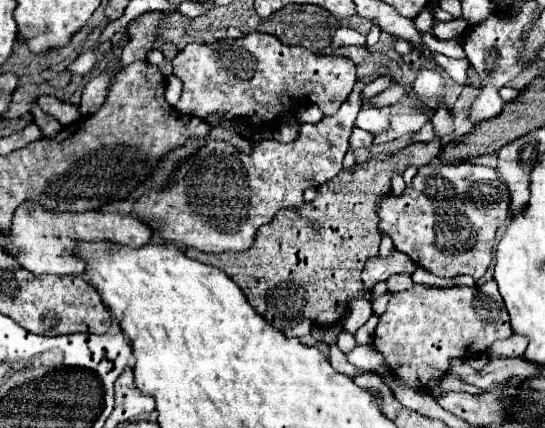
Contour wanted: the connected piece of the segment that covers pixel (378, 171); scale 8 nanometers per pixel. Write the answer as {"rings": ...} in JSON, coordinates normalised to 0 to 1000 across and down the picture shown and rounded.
{"rings":[[[800,327],[785,332],[785,336],[763,332],[763,336],[752,336],[727,355],[701,355],[701,360],[672,374],[668,383],[653,383],[639,402],[624,402],[617,416],[594,425],[583,439],[583,458],[572,472],[561,472],[550,486],[514,491],[495,523],[488,523],[473,537],[466,575],[451,589],[378,593],[378,589],[363,589],[360,579],[338,579],[338,584],[349,603],[400,621],[404,631],[422,640],[422,650],[429,650],[429,659],[437,659],[451,678],[451,692],[466,710],[473,734],[481,734],[514,776],[525,776],[528,766],[536,766],[539,757],[547,757],[561,743],[569,743],[591,762],[613,757],[617,748],[624,748],[635,734],[639,706],[653,687],[657,692],[672,687],[672,696],[679,696],[679,682],[672,682],[664,668],[661,636],[668,626],[668,612],[694,593],[697,542],[694,542],[690,486],[716,453],[719,407],[723,402],[741,407],[741,397],[749,388],[760,388],[760,393],[782,388],[807,360],[807,346],[811,346],[811,336]]]}

